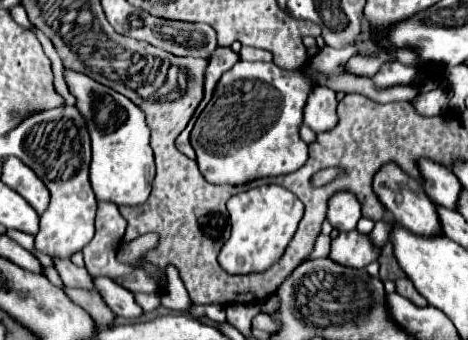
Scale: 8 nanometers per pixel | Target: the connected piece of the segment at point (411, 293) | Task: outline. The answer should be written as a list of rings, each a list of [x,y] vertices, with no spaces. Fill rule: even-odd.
[[[398,279],[398,281],[396,281],[396,291],[398,291],[402,297],[410,299],[414,305],[420,305],[420,307],[428,305],[428,303],[424,301],[424,297],[418,295],[418,291],[414,289],[414,285],[412,285],[408,279]]]

